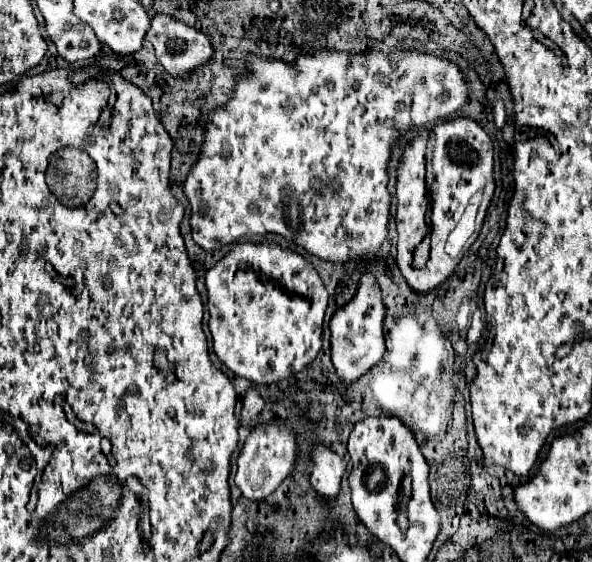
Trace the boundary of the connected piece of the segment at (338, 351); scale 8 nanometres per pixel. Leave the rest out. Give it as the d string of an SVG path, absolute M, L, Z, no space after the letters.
M366 272L361 276L357 294L351 302L343 308L337 309L331 318L331 362L335 366L335 372L345 382L357 382L361 376L365 376L373 366L379 364L379 360L385 356L385 304L379 296L379 286L371 273Z

